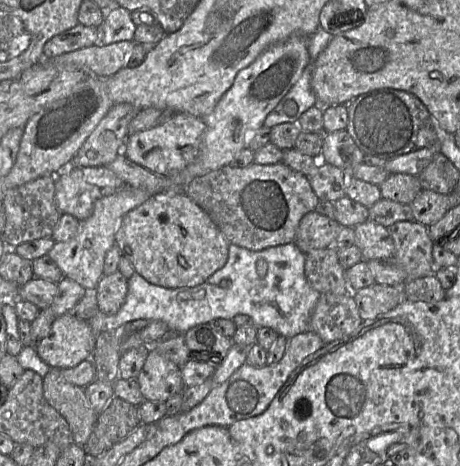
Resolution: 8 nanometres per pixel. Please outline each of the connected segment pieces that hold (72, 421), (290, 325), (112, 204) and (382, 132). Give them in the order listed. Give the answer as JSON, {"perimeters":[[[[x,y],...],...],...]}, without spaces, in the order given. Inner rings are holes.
{"perimeters":[[[[51,367],[43,377],[43,394],[47,402],[67,420],[74,443],[84,447],[98,415],[86,395],[85,388],[67,382],[61,369]]],[[[294,243],[270,247],[260,251],[252,251],[230,244],[226,264],[213,273],[206,282],[195,287],[164,288],[149,283],[135,272],[128,279],[126,300],[114,315],[114,330],[125,323],[147,319],[162,321],[168,326],[170,332],[184,334],[195,326],[211,323],[217,319],[233,320],[236,315],[247,315],[253,319],[255,327],[270,328],[280,336],[290,339],[309,330],[310,317],[321,295],[310,286],[305,276],[304,267],[305,253]],[[258,260],[264,260],[267,263],[267,273],[263,278],[259,277],[257,273],[256,263]],[[223,279],[230,281],[229,288],[219,286]]],[[[125,185],[112,195],[99,199],[89,218],[81,221],[76,235],[66,242],[56,242],[48,252],[65,277],[68,277],[89,292],[94,292],[104,276],[103,268],[106,254],[115,245],[115,233],[122,218],[131,210],[147,201],[151,195],[144,190]]],[[[393,88],[364,93],[347,105],[346,131],[364,155],[390,160],[425,147],[438,147],[442,133],[424,103],[414,94]]]]}

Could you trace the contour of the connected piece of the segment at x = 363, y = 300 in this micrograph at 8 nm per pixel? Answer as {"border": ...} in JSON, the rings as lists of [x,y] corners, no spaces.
{"border":[[[373,284],[353,292],[359,315],[363,321],[370,321],[385,314],[403,301],[401,287]]]}

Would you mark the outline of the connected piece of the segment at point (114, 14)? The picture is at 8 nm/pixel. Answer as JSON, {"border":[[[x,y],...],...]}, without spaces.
{"border":[[[120,6],[106,10],[99,30],[99,42],[102,45],[134,39],[136,24],[131,19],[131,12]]]}

